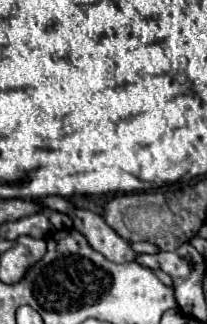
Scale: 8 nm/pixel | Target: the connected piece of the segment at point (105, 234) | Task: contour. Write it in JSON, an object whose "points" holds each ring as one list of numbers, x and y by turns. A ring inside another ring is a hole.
{"points":[[44,197,44,199,40,199,40,203,44,205,44,209,68,213,74,221,74,227,106,259,110,259,114,263,124,263,124,261,134,261,138,257,138,253,132,249,132,245,126,239,122,239,120,235,116,235,116,231,112,231,100,215,86,211,86,209,76,209,62,197]]}

